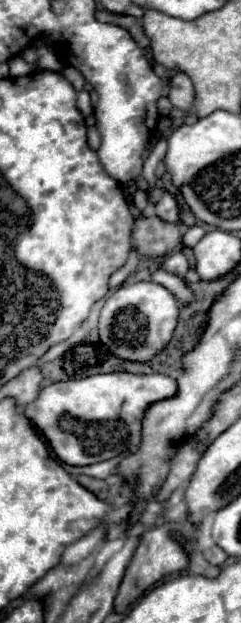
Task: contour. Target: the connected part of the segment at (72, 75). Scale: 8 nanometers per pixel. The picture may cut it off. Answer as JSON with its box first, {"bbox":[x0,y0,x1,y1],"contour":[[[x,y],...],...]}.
{"bbox":[60,66,84,92],"contour":[[[66,66],[66,68],[62,68],[60,70],[60,74],[74,86],[74,90],[76,92],[80,92],[82,88],[84,88],[84,78],[82,78],[82,74],[76,70],[76,68],[72,68],[72,66]]]}

